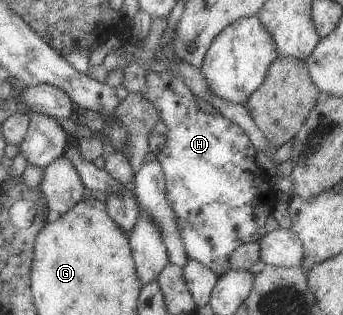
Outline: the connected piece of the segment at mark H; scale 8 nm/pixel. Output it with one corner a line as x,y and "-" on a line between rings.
147,69
144,75
145,85
140,94
150,102
151,105
157,110
159,120
165,125
165,133
163,134
165,145
161,148
160,152
157,152
155,159
161,166
163,175
165,176
165,191
167,201
173,208
173,215
176,219
177,227
184,245
184,250
188,259
194,259
196,262
208,267
217,277
223,275
229,270
229,260
231,254
244,243
251,243
258,241
259,238
266,234
264,229
264,221
266,217
270,215
273,206
276,202
276,190
272,187
272,179
270,176
256,164
255,148
252,146
251,140
246,136
246,133
236,124
230,122
227,118
221,116
220,113
206,112
200,110
196,105
196,96
193,92
181,81
180,77
173,75
170,71
154,72

